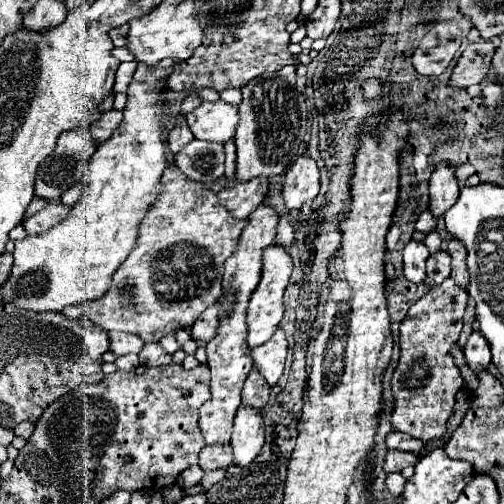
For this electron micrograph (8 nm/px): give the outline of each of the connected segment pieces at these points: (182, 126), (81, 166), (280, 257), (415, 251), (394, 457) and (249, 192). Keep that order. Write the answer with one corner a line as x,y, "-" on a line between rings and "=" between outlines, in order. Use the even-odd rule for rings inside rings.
180,113
180,115
176,115
176,117
178,117
178,125
176,125
176,129
172,129
170,135
168,135
168,147
170,147
172,155
176,155
184,145
188,145
188,141
194,139
192,131
190,131
188,125
186,125
184,115
=
76,129
62,133
58,137
56,149
40,163
36,173
36,195
48,201
58,199
68,187
84,181
88,177
88,165
92,161
92,153
96,151
96,141
88,133
88,129
=
270,245
268,249
264,249
264,259
262,261
264,261
262,279
260,279
256,291
250,297
248,317
246,317
246,323
248,323
246,343
248,343
248,347
264,345
264,341
268,341
272,337
272,333
278,329
278,325
282,321
282,313
284,313
282,295
284,295
284,289
286,289
288,279
290,279
290,273
292,273
292,257
280,245
=
410,241
404,249
404,277
412,283
422,283
426,279
426,259
428,249
424,243
=
388,451
386,455
386,463
384,463
384,471
386,473
394,473
394,471
402,471
406,467
414,467
418,463
418,453
404,453
404,451
=
256,177
248,183
236,183
218,193
220,203
234,215
234,217
248,217
268,195
270,183
266,177

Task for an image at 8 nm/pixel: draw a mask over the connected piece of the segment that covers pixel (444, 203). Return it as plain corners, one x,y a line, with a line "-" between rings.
442,161
430,179
430,211
436,219
444,215
444,211
456,201
460,193
458,179
454,175
454,169
448,161

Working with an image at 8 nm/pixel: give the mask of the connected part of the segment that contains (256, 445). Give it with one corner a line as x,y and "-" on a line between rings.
240,405
236,413
230,445
234,449
234,463
238,467
248,467
264,445
262,413
256,413
256,409
248,409
246,405

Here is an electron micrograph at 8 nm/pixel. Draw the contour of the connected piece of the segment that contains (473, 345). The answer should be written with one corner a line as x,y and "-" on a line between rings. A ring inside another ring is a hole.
474,331
466,343
466,349
464,349
464,355
466,355
466,361
470,365
470,369
476,371
476,375
480,375
482,371
488,369
490,365
490,349
488,349
488,343
484,341
484,337

